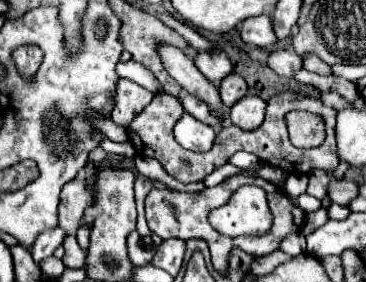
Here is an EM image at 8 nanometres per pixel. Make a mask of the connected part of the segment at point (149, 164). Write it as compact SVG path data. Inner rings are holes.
M136 155L134 163L136 163L136 169L138 169L144 177L154 179L154 181L160 181L160 183L164 183L164 185L170 187L170 189L176 189L176 191L194 191L194 189L202 191L202 189L204 189L202 183L188 183L188 185L180 183L180 181L174 179L170 173L166 173L166 169L164 169L156 159L152 159L152 157Z

